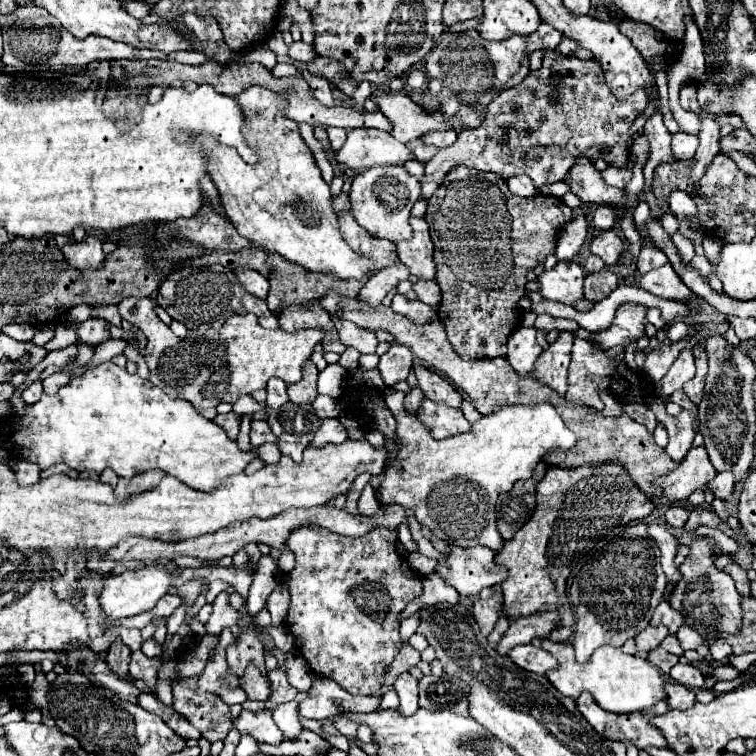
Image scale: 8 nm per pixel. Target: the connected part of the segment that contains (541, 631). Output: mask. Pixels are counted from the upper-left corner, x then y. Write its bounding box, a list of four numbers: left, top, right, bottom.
[495,611,559,655]

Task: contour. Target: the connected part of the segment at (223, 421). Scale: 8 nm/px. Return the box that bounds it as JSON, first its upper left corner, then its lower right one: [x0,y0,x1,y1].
[215,413,241,441]

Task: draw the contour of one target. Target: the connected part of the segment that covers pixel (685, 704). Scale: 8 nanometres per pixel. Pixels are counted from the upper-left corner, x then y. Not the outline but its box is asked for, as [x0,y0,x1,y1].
[667,681,697,709]

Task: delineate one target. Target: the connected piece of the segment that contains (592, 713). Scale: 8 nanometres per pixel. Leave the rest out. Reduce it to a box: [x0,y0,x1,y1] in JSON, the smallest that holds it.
[577,693,669,749]

